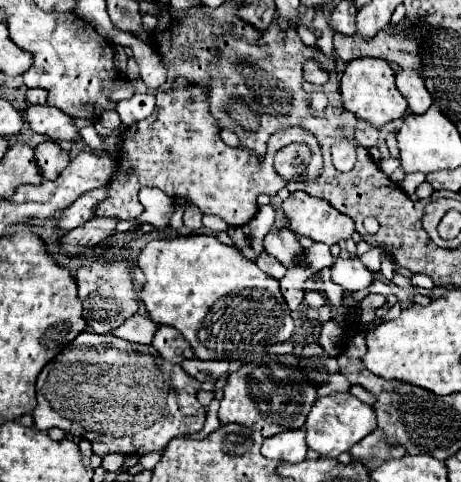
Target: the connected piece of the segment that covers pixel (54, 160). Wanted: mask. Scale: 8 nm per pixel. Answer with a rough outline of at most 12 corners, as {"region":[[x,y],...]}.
{"region":[[57,143],[35,147],[45,179],[55,179],[69,165],[69,153]]}

